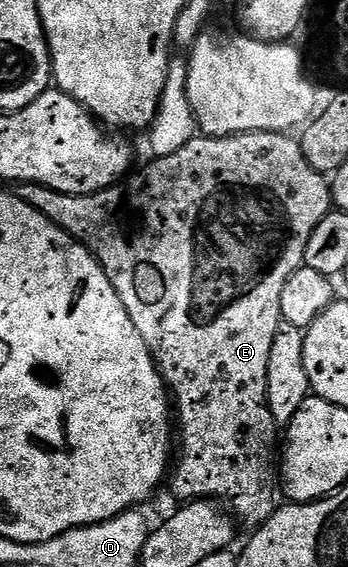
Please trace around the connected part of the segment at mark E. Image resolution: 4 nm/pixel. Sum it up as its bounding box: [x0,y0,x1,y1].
[16,133,332,527]

